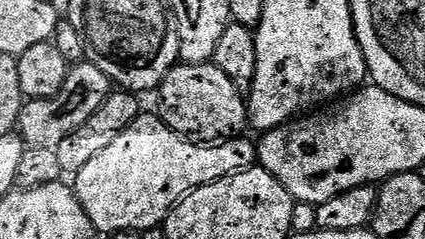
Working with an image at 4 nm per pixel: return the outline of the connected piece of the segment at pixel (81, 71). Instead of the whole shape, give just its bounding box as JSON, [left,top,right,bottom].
[19,60,111,150]

